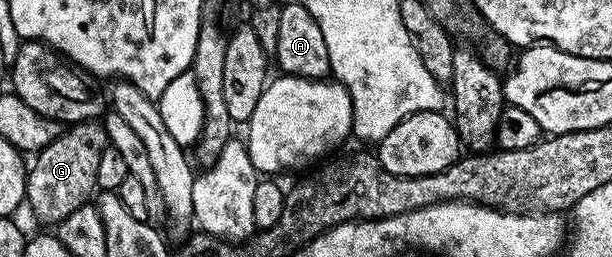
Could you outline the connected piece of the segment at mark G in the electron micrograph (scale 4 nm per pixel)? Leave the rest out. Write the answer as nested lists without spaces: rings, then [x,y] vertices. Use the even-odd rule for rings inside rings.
[[[102,121],[76,122],[68,125],[59,139],[34,155],[35,166],[27,171],[26,205],[43,222],[57,224],[65,216],[88,205],[97,190],[97,163],[109,149],[107,133]],[[91,193],[92,198],[91,198]]]

